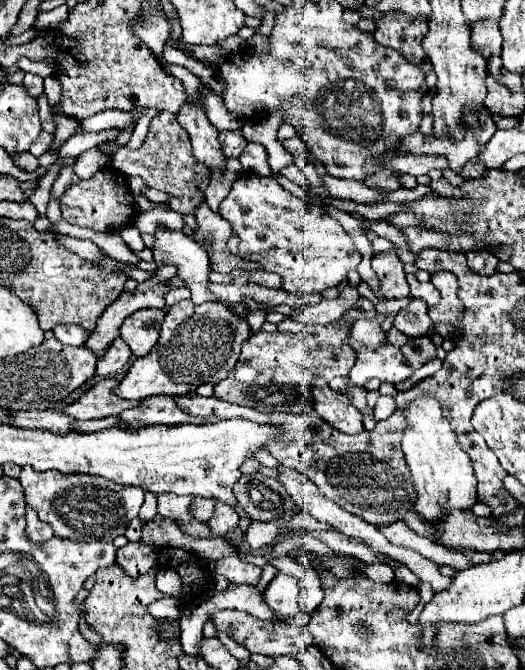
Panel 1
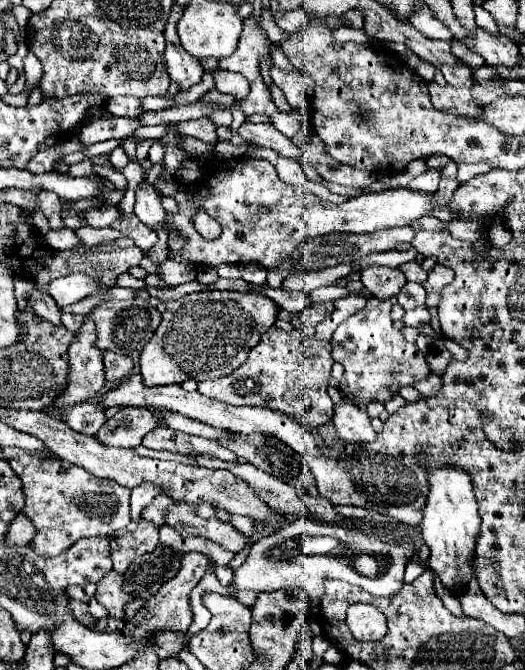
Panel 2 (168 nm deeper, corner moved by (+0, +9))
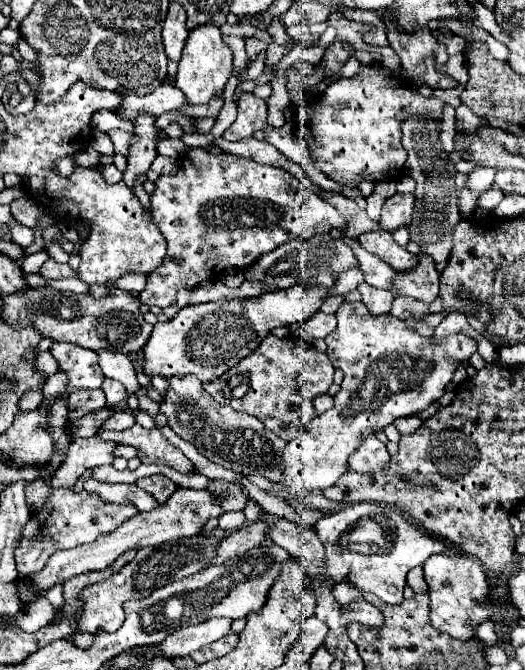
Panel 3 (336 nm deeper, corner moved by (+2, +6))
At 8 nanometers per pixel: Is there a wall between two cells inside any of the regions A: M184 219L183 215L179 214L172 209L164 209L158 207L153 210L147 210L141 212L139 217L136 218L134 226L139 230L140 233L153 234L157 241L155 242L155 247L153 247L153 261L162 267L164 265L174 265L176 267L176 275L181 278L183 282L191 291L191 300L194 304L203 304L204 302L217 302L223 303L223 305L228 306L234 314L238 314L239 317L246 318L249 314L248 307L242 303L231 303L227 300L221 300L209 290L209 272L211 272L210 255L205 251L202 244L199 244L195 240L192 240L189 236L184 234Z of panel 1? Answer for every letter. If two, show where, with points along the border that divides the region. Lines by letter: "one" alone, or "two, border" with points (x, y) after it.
A: two, border (181, 231), (160, 229), (154, 235)

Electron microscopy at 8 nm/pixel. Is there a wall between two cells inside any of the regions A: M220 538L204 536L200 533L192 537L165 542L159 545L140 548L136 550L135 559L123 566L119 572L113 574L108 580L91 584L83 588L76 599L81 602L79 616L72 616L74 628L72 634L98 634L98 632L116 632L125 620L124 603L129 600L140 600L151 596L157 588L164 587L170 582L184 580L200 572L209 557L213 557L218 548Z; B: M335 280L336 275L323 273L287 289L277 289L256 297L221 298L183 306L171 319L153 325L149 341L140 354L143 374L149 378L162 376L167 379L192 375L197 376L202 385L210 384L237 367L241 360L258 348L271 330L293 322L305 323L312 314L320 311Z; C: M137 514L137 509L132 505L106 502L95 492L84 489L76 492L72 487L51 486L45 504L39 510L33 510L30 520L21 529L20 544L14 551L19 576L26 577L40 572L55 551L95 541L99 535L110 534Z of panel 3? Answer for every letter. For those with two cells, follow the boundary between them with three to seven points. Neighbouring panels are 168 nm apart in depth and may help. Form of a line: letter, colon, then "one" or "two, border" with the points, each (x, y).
A: one
B: one
C: one

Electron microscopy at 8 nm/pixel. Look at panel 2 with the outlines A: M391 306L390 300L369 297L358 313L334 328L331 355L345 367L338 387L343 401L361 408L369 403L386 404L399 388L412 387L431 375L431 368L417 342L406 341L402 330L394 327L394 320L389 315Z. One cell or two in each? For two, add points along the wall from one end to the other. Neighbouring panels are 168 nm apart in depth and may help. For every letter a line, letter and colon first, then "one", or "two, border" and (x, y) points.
A: one

